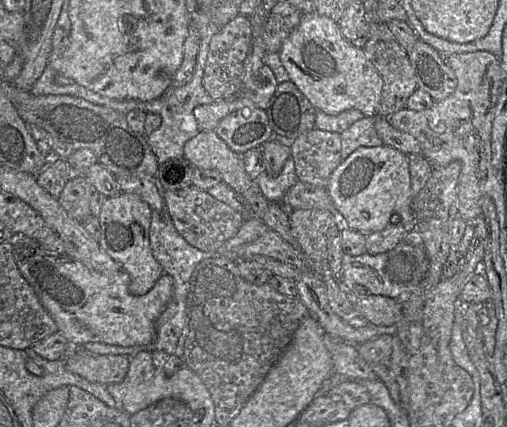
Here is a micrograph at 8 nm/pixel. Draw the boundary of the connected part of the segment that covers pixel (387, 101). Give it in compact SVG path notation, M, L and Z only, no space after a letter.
M377 21L370 26L370 38L363 50L383 79L379 114L387 117L406 108L408 98L418 88L417 80L406 51L397 42L386 23Z

